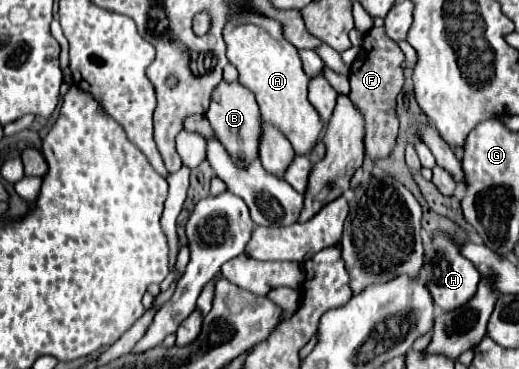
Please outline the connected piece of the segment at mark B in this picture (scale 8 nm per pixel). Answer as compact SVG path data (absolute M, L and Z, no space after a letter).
M221 80L211 94L211 104L205 116L211 122L211 128L217 134L217 138L227 146L227 150L231 150L231 154L235 154L235 158L257 158L261 114L255 96L249 88L245 88L239 82Z

